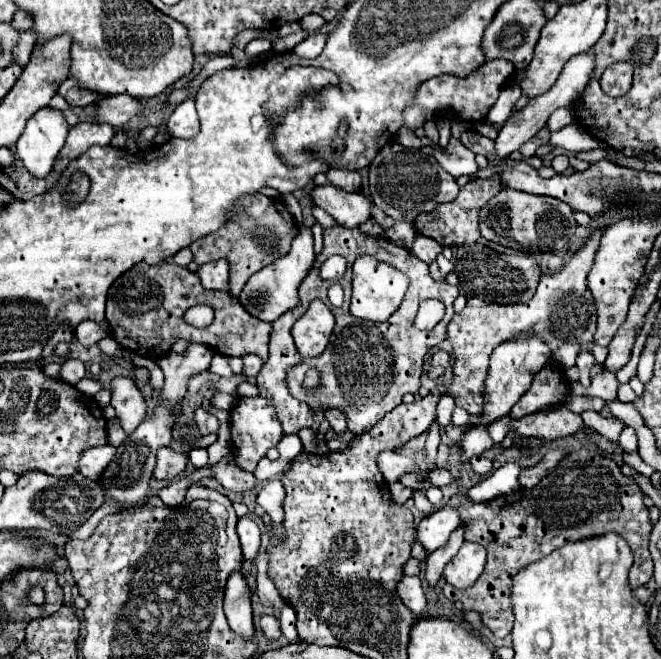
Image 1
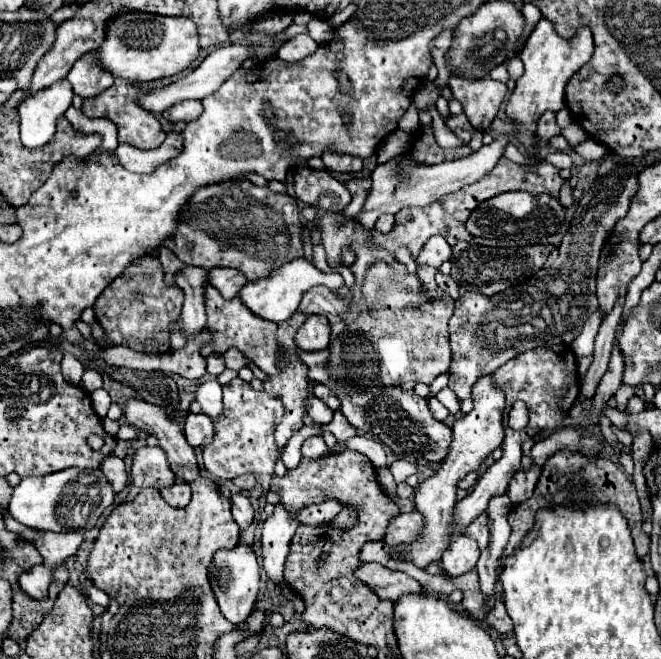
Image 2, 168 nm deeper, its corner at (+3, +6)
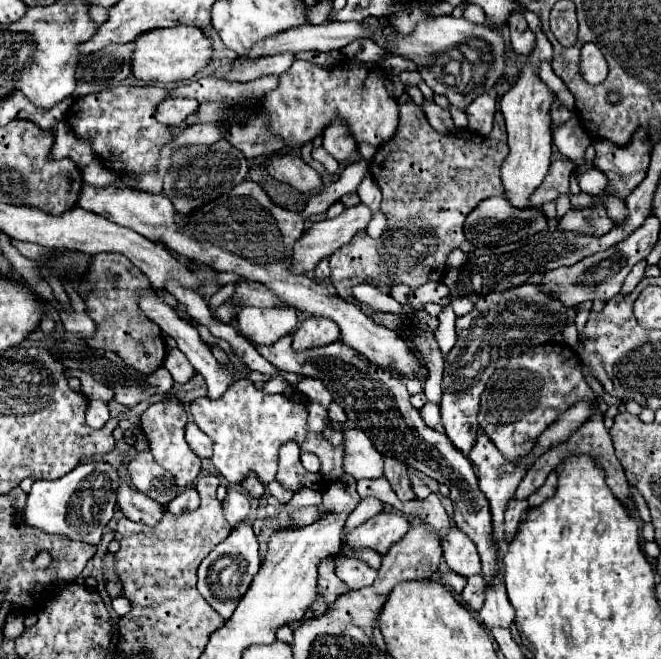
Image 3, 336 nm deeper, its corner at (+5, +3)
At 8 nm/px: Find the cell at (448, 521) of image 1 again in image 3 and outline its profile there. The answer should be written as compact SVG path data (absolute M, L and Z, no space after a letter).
M381 512L373 518L369 518L365 524L355 528L349 536L343 540L351 548L375 548L379 554L385 554L391 544L395 544L405 532L409 530L409 522L403 518L403 514L387 514Z

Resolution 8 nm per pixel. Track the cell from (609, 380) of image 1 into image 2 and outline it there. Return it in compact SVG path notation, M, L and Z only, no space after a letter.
M621 385L621 389L615 393L615 401L617 401L617 407L623 409L627 405L627 401L635 395L635 391L629 387L629 385Z

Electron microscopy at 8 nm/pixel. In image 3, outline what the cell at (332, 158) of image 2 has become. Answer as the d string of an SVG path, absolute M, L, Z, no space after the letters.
M335 120L325 132L323 132L323 148L337 160L337 162L347 162L357 154L357 144L349 132L349 128L341 122Z

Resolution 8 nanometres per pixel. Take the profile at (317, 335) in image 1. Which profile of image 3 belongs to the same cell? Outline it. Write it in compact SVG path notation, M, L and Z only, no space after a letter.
M315 316L305 318L301 322L301 326L293 332L293 348L295 350L319 348L319 346L327 346L335 340L339 340L337 324L333 324L333 320L315 318Z

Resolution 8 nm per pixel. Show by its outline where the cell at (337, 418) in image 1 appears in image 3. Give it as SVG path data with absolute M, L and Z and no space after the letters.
M299 378L297 382L297 388L311 400L311 402L317 402L325 408L329 408L329 404L333 402L329 390L321 384L321 380L313 380L313 378Z

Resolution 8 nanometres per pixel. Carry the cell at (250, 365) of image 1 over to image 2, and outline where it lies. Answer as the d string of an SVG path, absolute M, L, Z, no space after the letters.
M227 349L223 353L223 359L225 359L225 367L227 369L233 369L233 371L239 371L247 363L247 359L243 357L243 353L239 353L237 349Z

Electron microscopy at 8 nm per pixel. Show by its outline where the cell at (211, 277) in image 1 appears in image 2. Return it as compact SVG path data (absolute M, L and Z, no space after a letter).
M213 269L209 271L209 283L219 289L219 293L225 299L233 299L239 295L239 291L249 283L249 279L239 273L237 269Z

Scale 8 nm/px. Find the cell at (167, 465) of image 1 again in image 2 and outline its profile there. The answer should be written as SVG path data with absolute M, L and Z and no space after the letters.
M141 447L133 457L133 485L165 489L175 485L175 473L167 465L167 457L159 447Z

